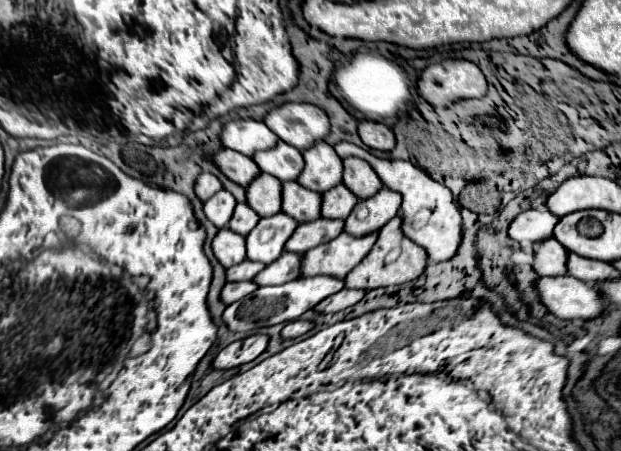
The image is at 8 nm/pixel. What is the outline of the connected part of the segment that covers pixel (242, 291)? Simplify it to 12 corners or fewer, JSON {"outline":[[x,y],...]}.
{"outline":[[228,282],[220,298],[224,304],[252,294],[254,282]]}

